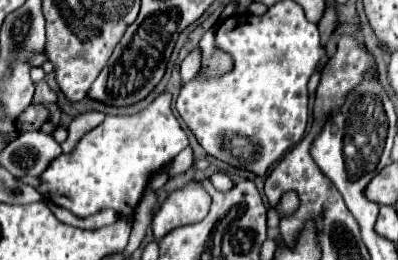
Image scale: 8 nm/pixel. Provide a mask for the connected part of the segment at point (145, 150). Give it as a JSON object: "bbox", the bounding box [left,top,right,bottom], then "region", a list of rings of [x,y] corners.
{"bbox":[37,93,189,219],"region":[[[161,93],[141,113],[109,115],[99,127],[87,131],[71,153],[61,153],[39,175],[37,191],[77,217],[113,209],[119,217],[133,219],[151,177],[161,173],[187,145],[189,139],[171,113],[171,95]]]}

